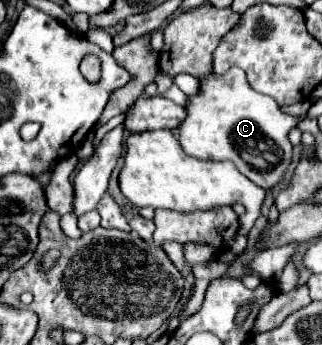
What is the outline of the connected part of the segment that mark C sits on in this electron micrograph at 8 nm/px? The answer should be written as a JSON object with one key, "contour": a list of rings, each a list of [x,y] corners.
{"contour":[[[240,68],[218,76],[210,72],[200,80],[200,92],[188,96],[186,120],[178,126],[176,138],[188,156],[200,160],[232,160],[234,166],[260,188],[272,188],[280,182],[292,160],[288,130],[296,120],[284,114],[270,96],[254,92]]]}

